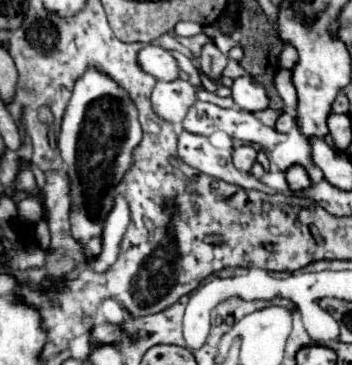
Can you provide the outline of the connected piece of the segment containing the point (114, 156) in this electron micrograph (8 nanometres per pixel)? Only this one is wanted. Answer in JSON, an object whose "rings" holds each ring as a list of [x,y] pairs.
{"rings":[[[95,67],[87,69],[75,81],[59,133],[59,151],[69,177],[71,237],[81,243],[87,259],[95,259],[101,253],[105,217],[115,205],[111,191],[133,165],[133,149],[139,141],[141,127],[137,109],[127,97],[127,91],[115,79],[107,77],[107,73]]]}

